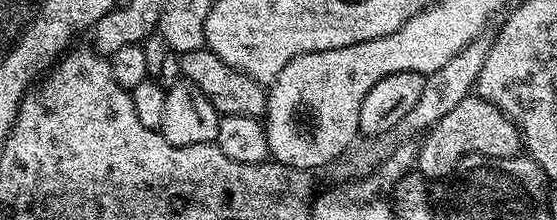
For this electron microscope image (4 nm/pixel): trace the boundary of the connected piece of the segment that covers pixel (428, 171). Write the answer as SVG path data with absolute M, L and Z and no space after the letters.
M477 95L468 96L460 103L456 103L456 107L452 107L452 111L444 115L444 119L440 119L425 130L422 139L422 146L419 144L416 149L416 169L427 179L449 178L454 168L460 163L460 159L467 153L479 153L485 157L513 157L523 148L522 134L518 132L517 125L507 119L495 105Z

